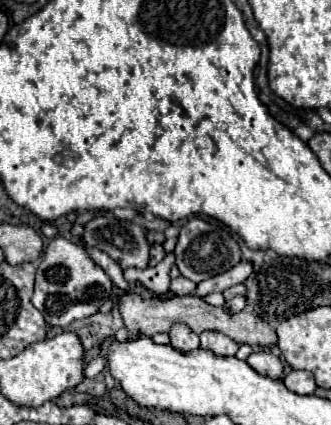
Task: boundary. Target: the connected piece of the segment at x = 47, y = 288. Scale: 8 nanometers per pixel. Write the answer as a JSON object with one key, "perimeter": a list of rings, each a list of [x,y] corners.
{"perimeter":[[[55,237],[45,247],[41,263],[37,267],[35,293],[31,297],[31,303],[43,313],[49,325],[67,327],[77,319],[97,313],[99,307],[109,299],[111,287],[111,279],[105,275],[101,267],[97,267],[97,263],[91,261],[83,245],[63,237]]]}

